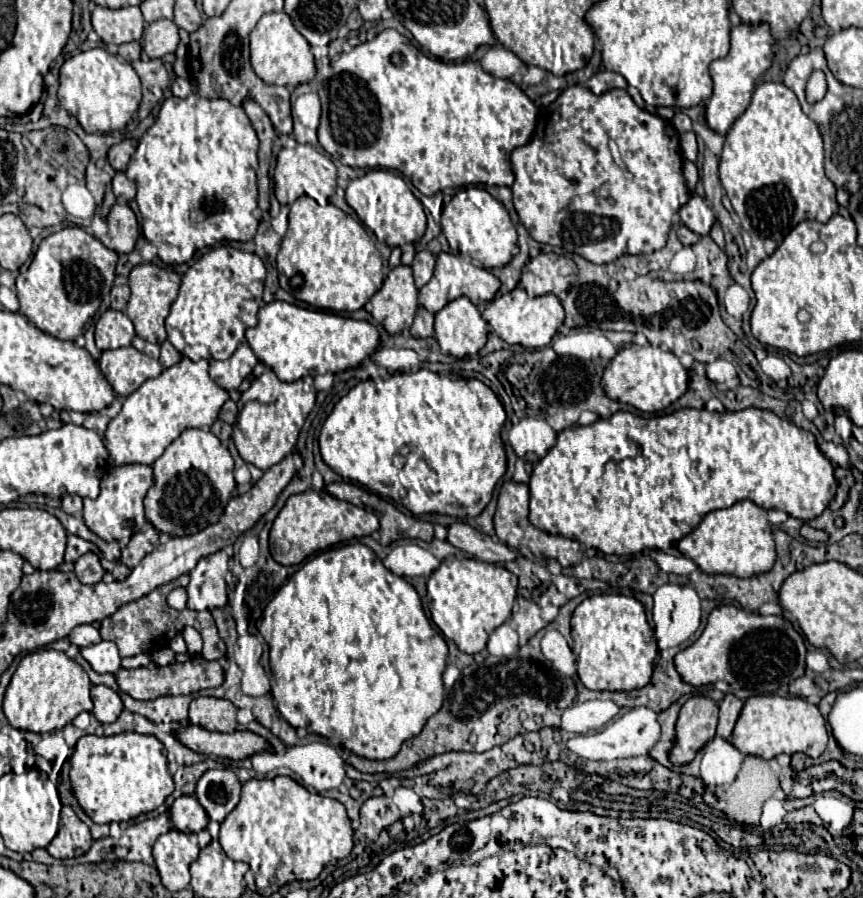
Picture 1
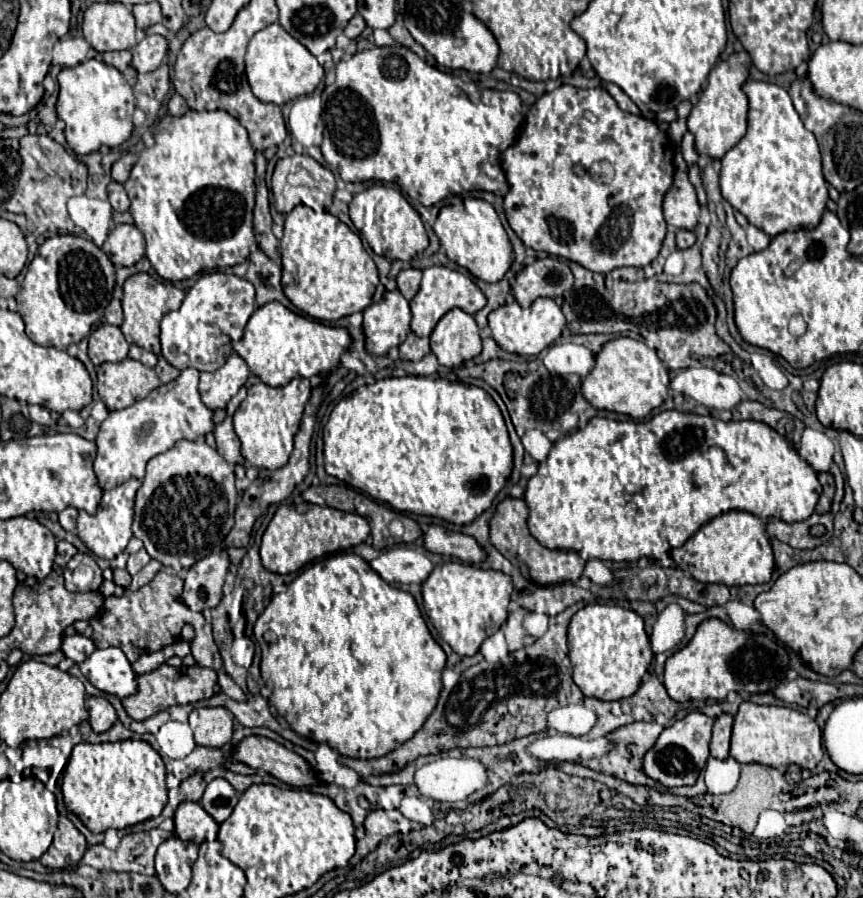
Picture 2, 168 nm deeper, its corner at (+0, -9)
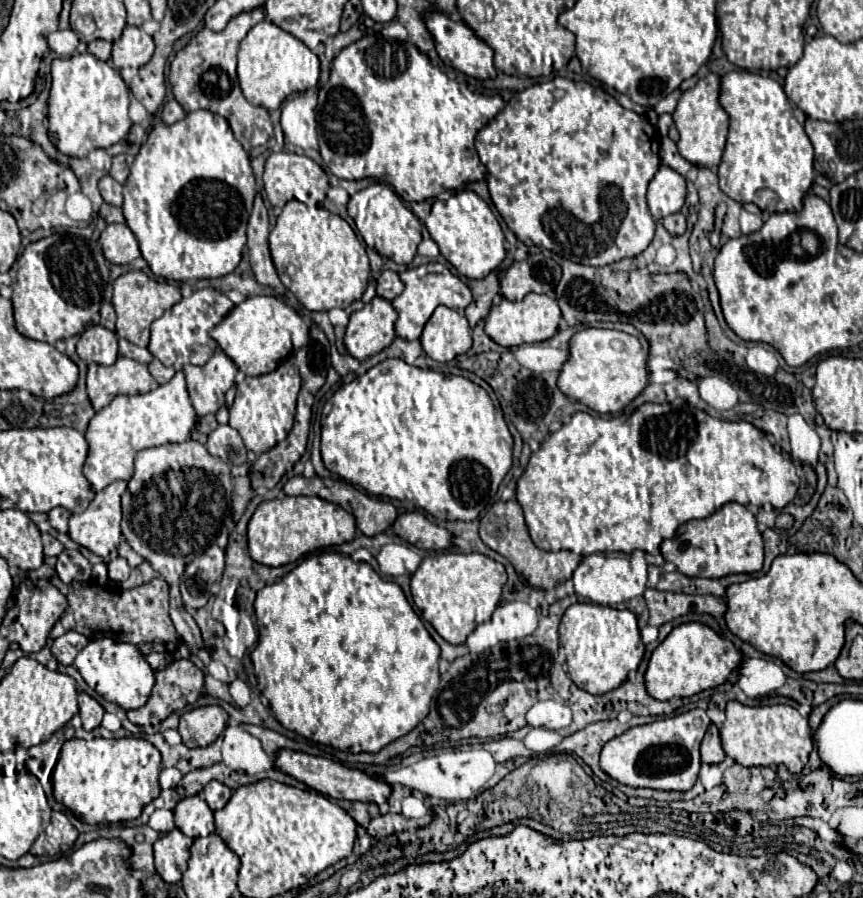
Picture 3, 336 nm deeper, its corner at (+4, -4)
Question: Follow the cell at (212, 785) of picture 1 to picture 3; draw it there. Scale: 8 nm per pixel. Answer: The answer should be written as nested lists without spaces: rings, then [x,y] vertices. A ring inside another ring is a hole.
[[[211,780],[211,782],[203,788],[201,796],[203,796],[203,800],[209,804],[211,810],[221,810],[221,808],[229,802],[231,790],[229,790],[225,784],[221,784],[221,782],[217,782],[217,780]]]

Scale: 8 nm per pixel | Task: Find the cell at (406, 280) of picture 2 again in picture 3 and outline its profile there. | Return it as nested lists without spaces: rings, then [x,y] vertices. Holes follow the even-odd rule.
[[[383,270],[381,276],[377,278],[377,294],[381,298],[393,300],[395,296],[399,296],[399,292],[403,292],[403,282],[399,280],[399,274],[391,270]]]

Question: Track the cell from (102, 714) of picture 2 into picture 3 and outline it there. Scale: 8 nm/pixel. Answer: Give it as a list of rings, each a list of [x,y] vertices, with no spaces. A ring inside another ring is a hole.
[[[85,692],[79,694],[79,716],[83,720],[85,730],[97,728],[101,724],[101,720],[103,720],[103,714],[105,714],[103,706],[93,696],[89,696]]]

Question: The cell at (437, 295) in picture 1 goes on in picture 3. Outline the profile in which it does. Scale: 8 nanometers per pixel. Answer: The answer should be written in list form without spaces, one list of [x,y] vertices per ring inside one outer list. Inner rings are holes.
[[[429,262],[417,268],[409,268],[407,272],[401,274],[401,280],[405,284],[405,290],[391,302],[399,314],[397,322],[395,322],[395,332],[397,336],[405,338],[405,340],[417,340],[423,332],[425,322],[431,318],[433,310],[443,304],[449,306],[453,310],[465,310],[467,304],[471,304],[473,294],[469,290],[469,286],[459,280],[447,266],[439,264],[439,262]]]

